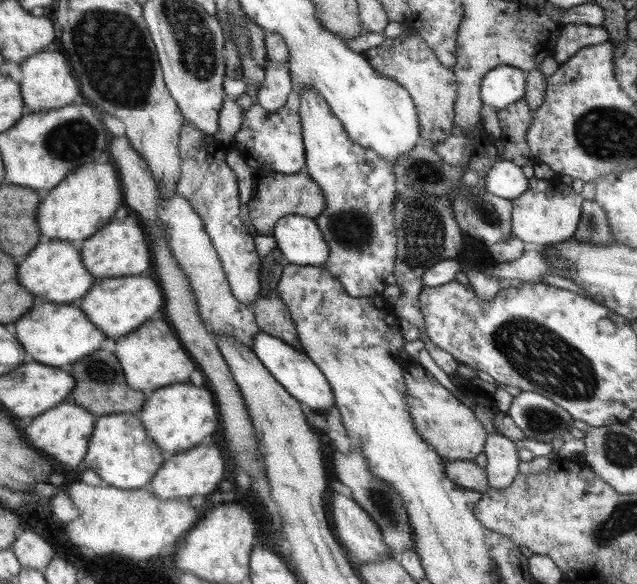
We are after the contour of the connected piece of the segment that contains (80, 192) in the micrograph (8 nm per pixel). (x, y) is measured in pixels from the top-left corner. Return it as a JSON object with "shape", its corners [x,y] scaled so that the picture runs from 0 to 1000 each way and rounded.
{"shape":[[[143,277],[121,288],[89,322],[68,330],[60,358],[61,387],[68,404],[91,413],[126,413],[149,404],[173,384],[173,372],[192,351],[193,313],[176,279]]]}

